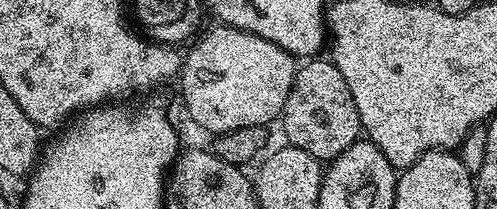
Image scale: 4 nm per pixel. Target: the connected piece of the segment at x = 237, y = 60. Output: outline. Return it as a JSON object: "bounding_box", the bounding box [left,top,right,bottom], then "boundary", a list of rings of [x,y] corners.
{"bounding_box":[179,24,299,135],"boundary":[[[214,24],[210,33],[205,33],[193,45],[193,50],[184,54],[181,62],[179,82],[181,97],[185,100],[185,109],[189,117],[209,135],[230,133],[239,127],[268,126],[269,121],[276,122],[287,103],[287,95],[293,86],[293,80],[299,68],[298,62],[283,47],[251,35],[242,29],[233,29],[227,24]]]}

